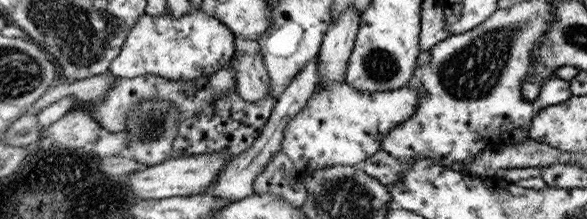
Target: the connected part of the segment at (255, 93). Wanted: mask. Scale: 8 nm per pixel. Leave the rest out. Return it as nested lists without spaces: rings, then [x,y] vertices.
[[[238,52],[232,58],[232,67],[237,72],[238,93],[247,102],[257,102],[270,91],[269,71],[265,67],[262,53]]]

